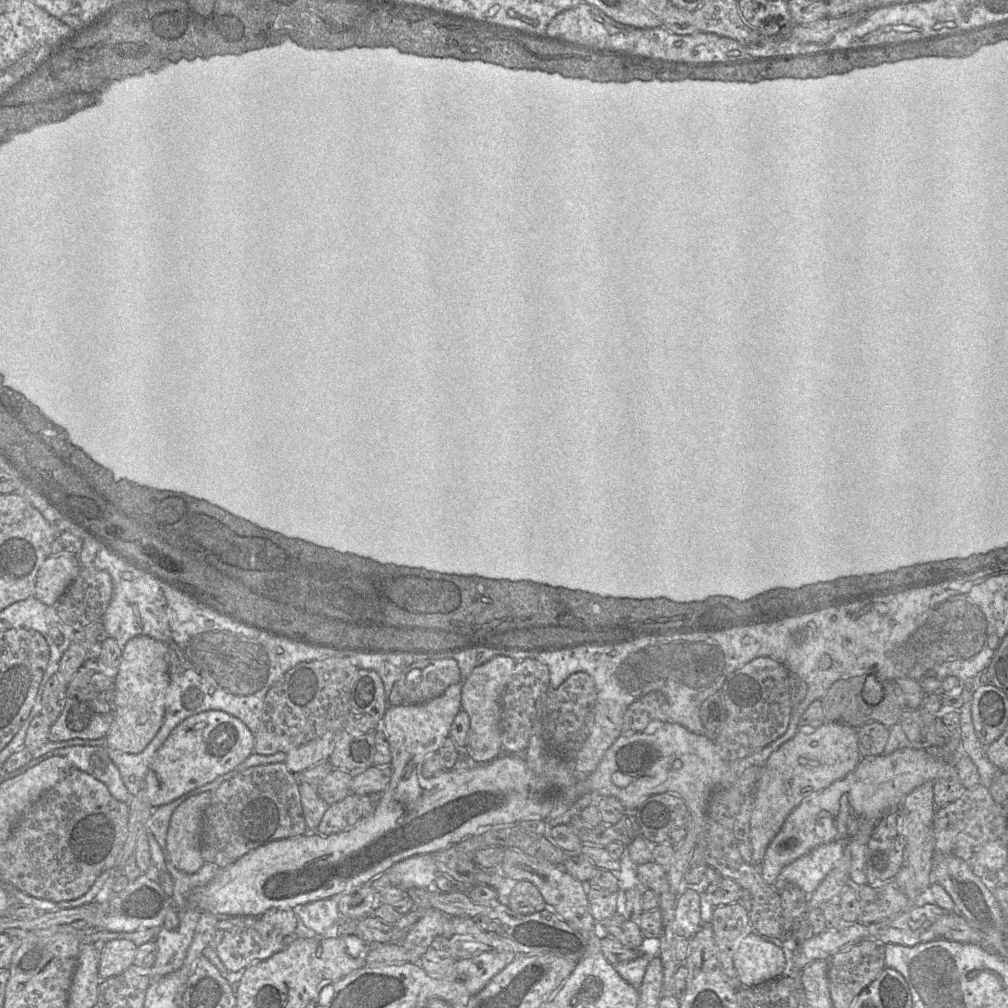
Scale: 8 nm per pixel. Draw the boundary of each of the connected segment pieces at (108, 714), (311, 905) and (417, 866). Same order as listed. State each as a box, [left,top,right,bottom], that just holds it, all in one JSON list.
[[49,659,114,742],[293,897,342,935],[386,854,440,889]]

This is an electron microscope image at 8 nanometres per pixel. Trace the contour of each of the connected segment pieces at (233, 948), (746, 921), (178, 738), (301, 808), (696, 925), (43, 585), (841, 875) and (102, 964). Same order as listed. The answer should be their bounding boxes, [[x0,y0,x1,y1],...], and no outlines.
[[211,916,291,971],[710,902,753,989],[145,709,257,808],[201,761,308,868],[674,888,702,938],[34,554,80,606],[808,844,851,910],[98,939,137,980]]

